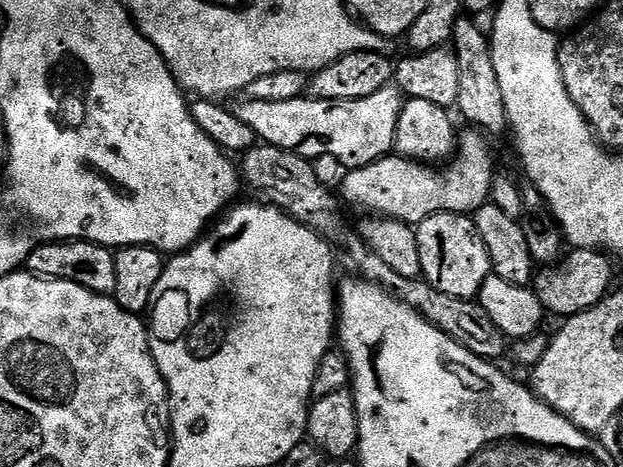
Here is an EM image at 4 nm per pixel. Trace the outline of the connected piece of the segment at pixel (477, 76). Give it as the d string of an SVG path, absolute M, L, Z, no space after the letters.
M468 16L458 19L450 43L451 49L456 51L458 60L458 100L455 109L460 110L469 127L493 136L492 134L500 134L503 130L509 129L508 117L504 111L502 88L498 88L498 76L494 72L489 35L485 31L483 34L471 20L473 21Z

